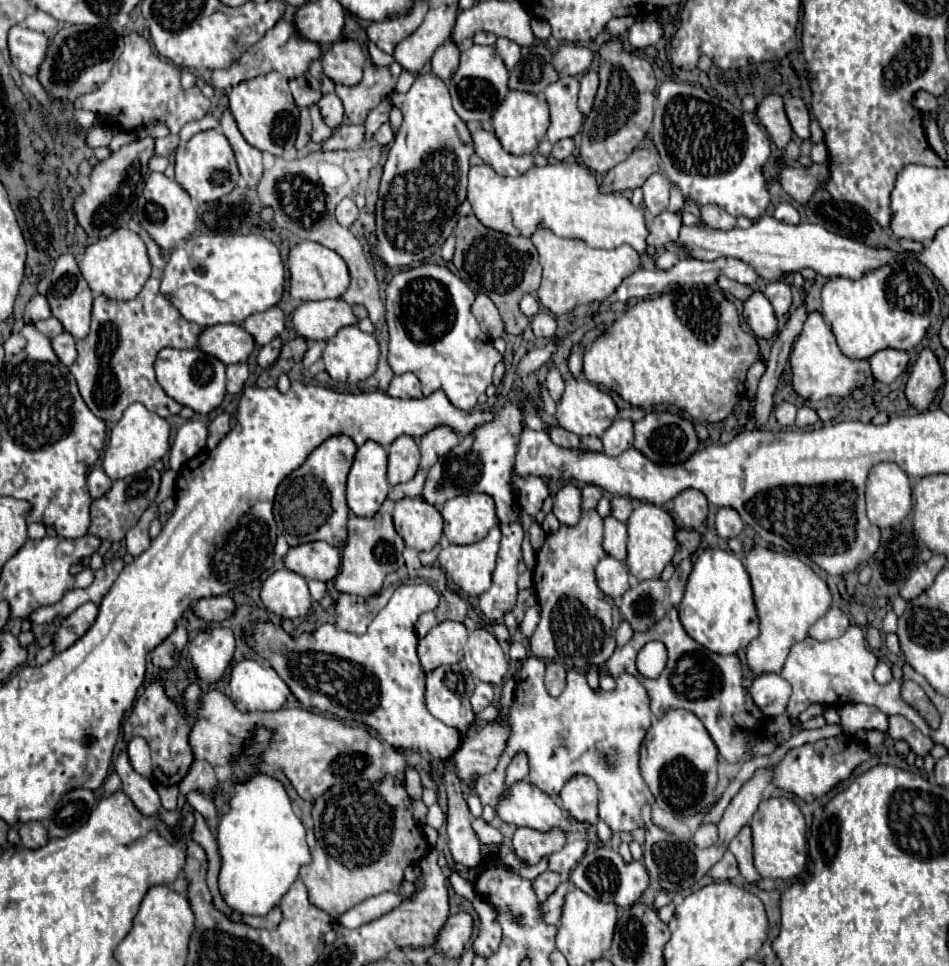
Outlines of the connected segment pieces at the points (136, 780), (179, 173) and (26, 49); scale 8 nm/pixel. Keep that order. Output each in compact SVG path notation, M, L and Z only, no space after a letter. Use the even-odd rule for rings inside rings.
M121 751L119 757L115 759L115 771L123 781L123 793L137 805L137 809L143 815L159 813L159 817L169 827L173 827L179 821L179 811L167 811L161 807L161 801L159 801L159 795L157 795L153 783L147 777L135 773L125 751Z
M209 129L197 133L185 143L179 143L175 155L175 181L197 203L219 201L221 197L229 195L239 181L239 169L227 137L219 129Z
M11 27L9 31L9 53L13 65L31 77L37 75L41 61L45 59L47 37L43 33L25 29L25 27Z

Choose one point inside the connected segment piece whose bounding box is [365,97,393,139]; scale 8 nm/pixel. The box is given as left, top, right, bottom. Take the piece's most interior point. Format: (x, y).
(377, 117)

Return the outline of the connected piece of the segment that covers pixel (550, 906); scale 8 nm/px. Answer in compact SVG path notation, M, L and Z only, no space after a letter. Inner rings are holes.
M563 881L555 893L551 893L547 897L547 901L541 905L541 913L543 913L543 919L545 923L551 923L551 925L559 925L559 919L561 919L561 911L563 911L563 903L565 903L565 895L569 891L569 883Z

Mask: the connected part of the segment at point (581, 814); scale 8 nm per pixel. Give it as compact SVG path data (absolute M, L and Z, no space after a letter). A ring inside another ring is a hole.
M577 775L571 777L559 793L561 807L579 823L587 823L587 839L597 843L597 785L591 777Z

